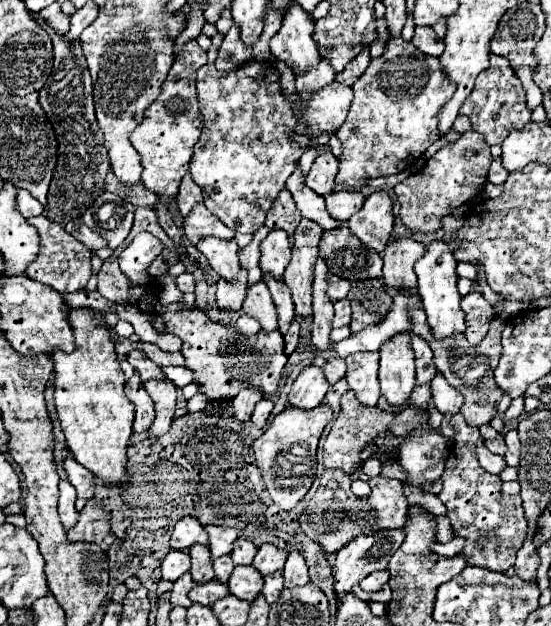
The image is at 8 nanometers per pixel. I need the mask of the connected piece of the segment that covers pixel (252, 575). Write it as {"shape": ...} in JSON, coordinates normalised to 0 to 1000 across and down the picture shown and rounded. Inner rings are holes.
{"shape":[[[425,906],[421,919],[417,919],[417,928],[414,928],[414,944],[439,957],[439,960],[450,960],[457,963],[472,947],[475,947],[475,919],[457,906]]]}

